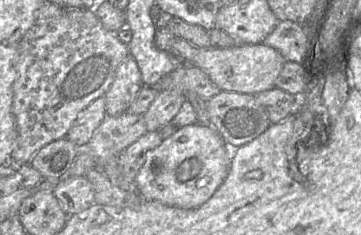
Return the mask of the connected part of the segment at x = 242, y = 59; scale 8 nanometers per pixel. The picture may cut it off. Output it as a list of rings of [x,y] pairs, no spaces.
[[[258,43],[239,44],[229,48],[200,48],[193,63],[188,65],[200,68],[221,91],[256,95],[275,87],[285,61],[277,50]]]

